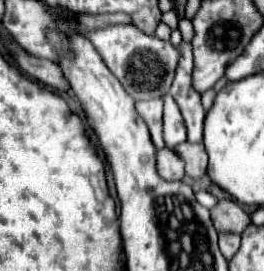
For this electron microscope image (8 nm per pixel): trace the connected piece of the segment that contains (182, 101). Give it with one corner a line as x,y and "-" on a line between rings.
186,46
182,50
182,58
176,70
176,78
172,82
170,94
174,96
180,112
184,116
188,128
188,142
202,142
202,126
204,126
204,108
200,104
200,94
192,86
192,50

